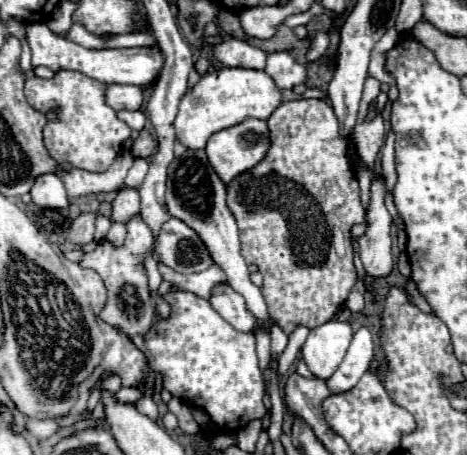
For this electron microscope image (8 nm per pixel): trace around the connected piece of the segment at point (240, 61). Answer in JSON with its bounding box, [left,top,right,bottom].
[213,37,267,69]

